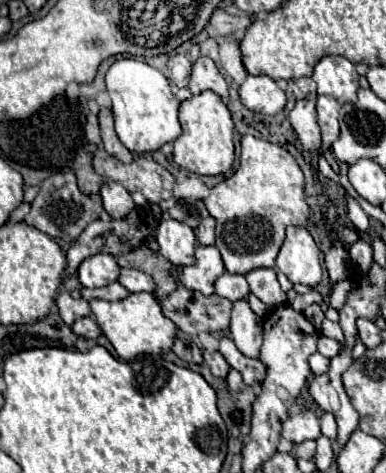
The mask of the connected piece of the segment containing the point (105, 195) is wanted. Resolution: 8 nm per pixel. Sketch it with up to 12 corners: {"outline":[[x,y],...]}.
{"outline":[[116,181],[100,189],[104,209],[122,219],[134,209],[130,193]]}

